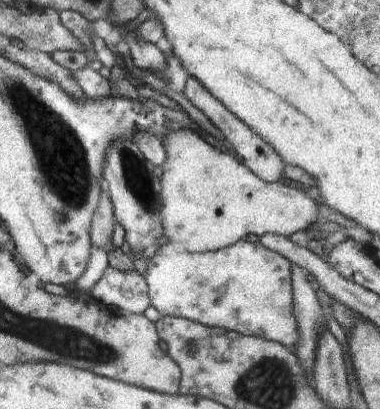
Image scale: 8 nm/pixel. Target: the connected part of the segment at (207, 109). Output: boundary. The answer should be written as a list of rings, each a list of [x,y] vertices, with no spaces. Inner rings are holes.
[[[189,75],[184,90],[185,98],[195,108],[198,108],[220,130],[220,133],[231,142],[243,164],[253,171],[261,180],[274,183],[283,180],[282,170],[285,167],[284,160],[277,151],[269,146],[256,132],[253,132],[244,122],[241,122],[229,109],[226,109],[194,76]]]

